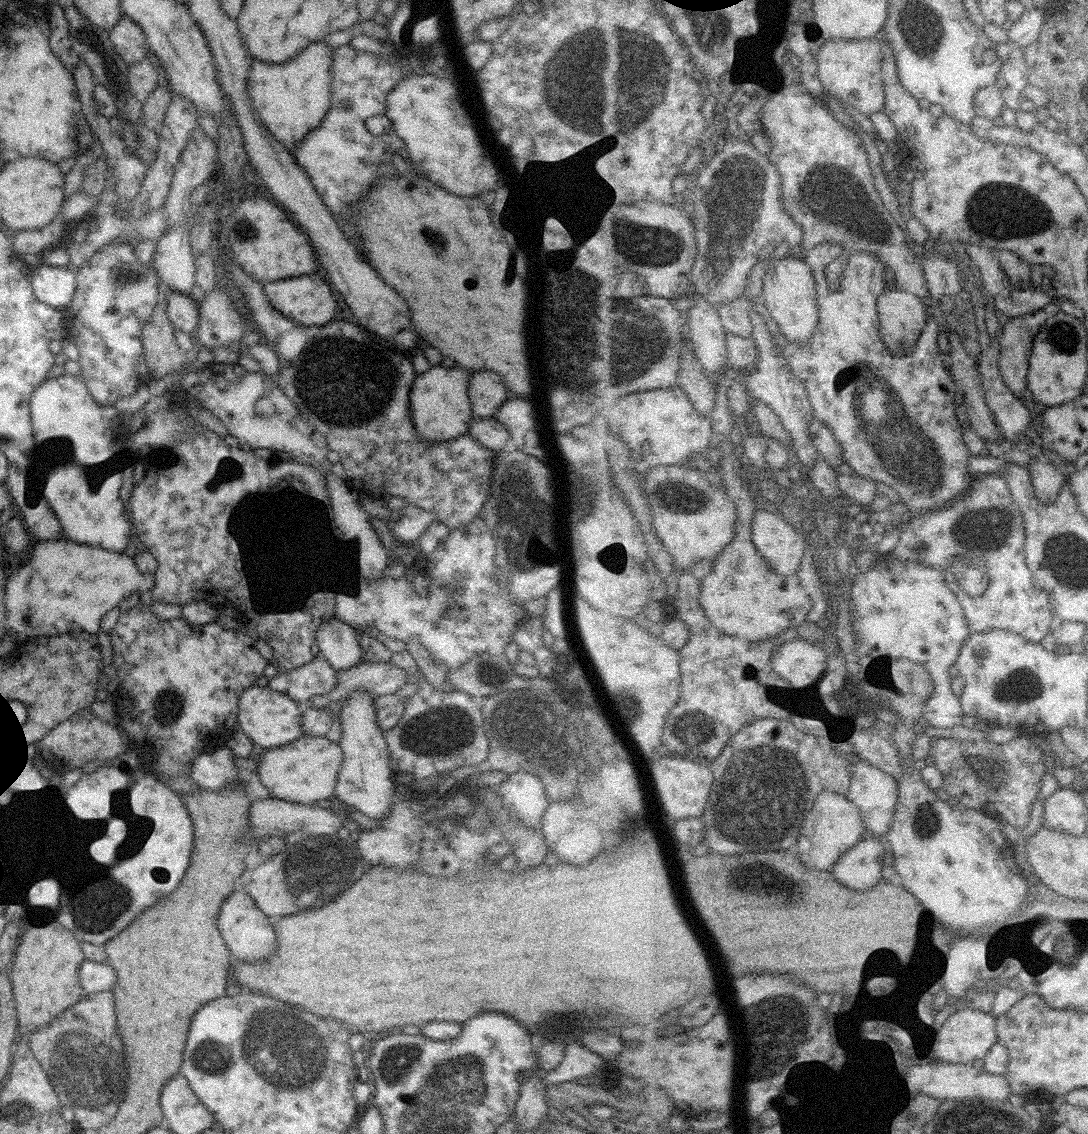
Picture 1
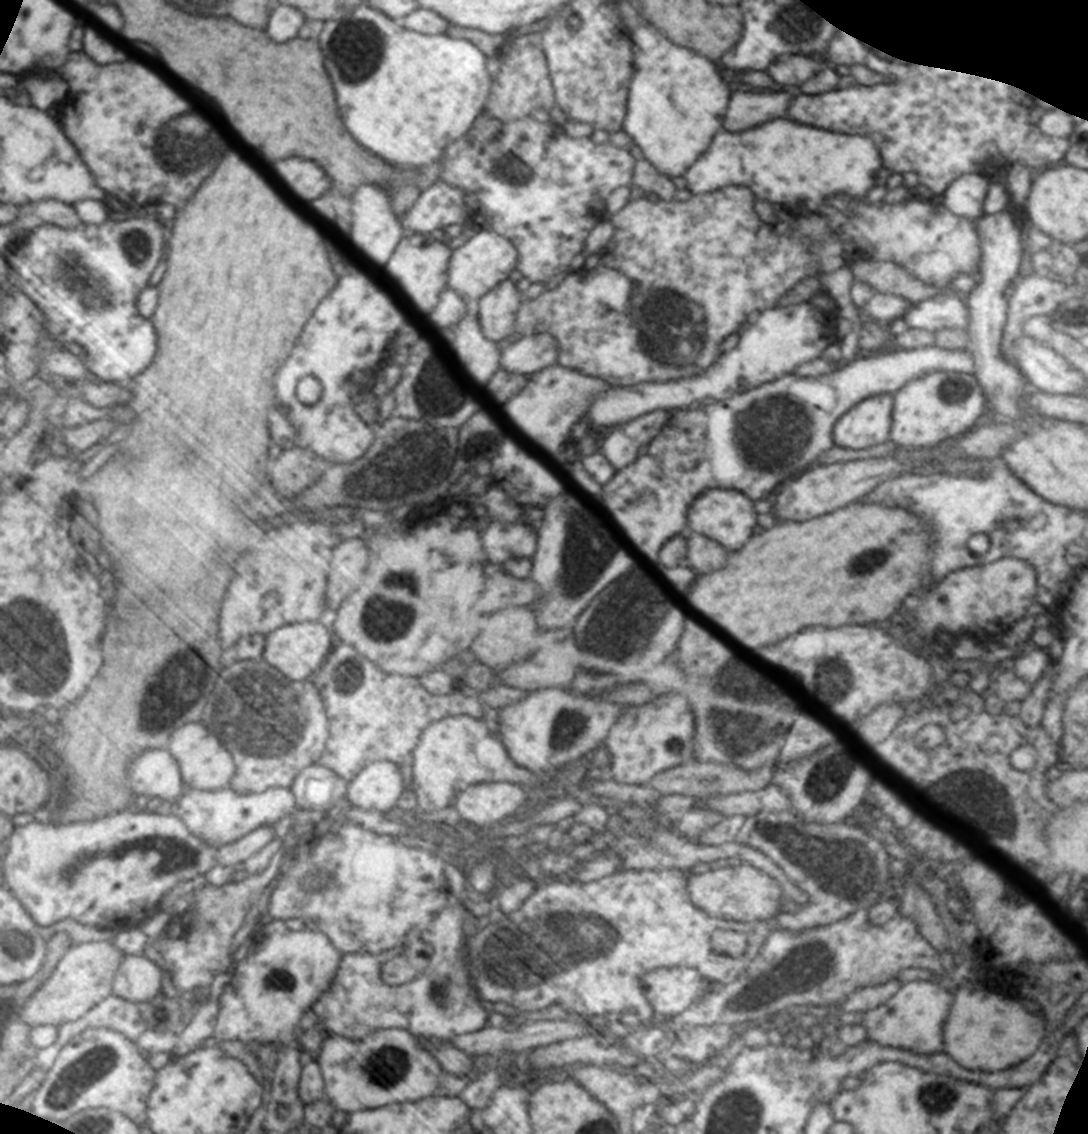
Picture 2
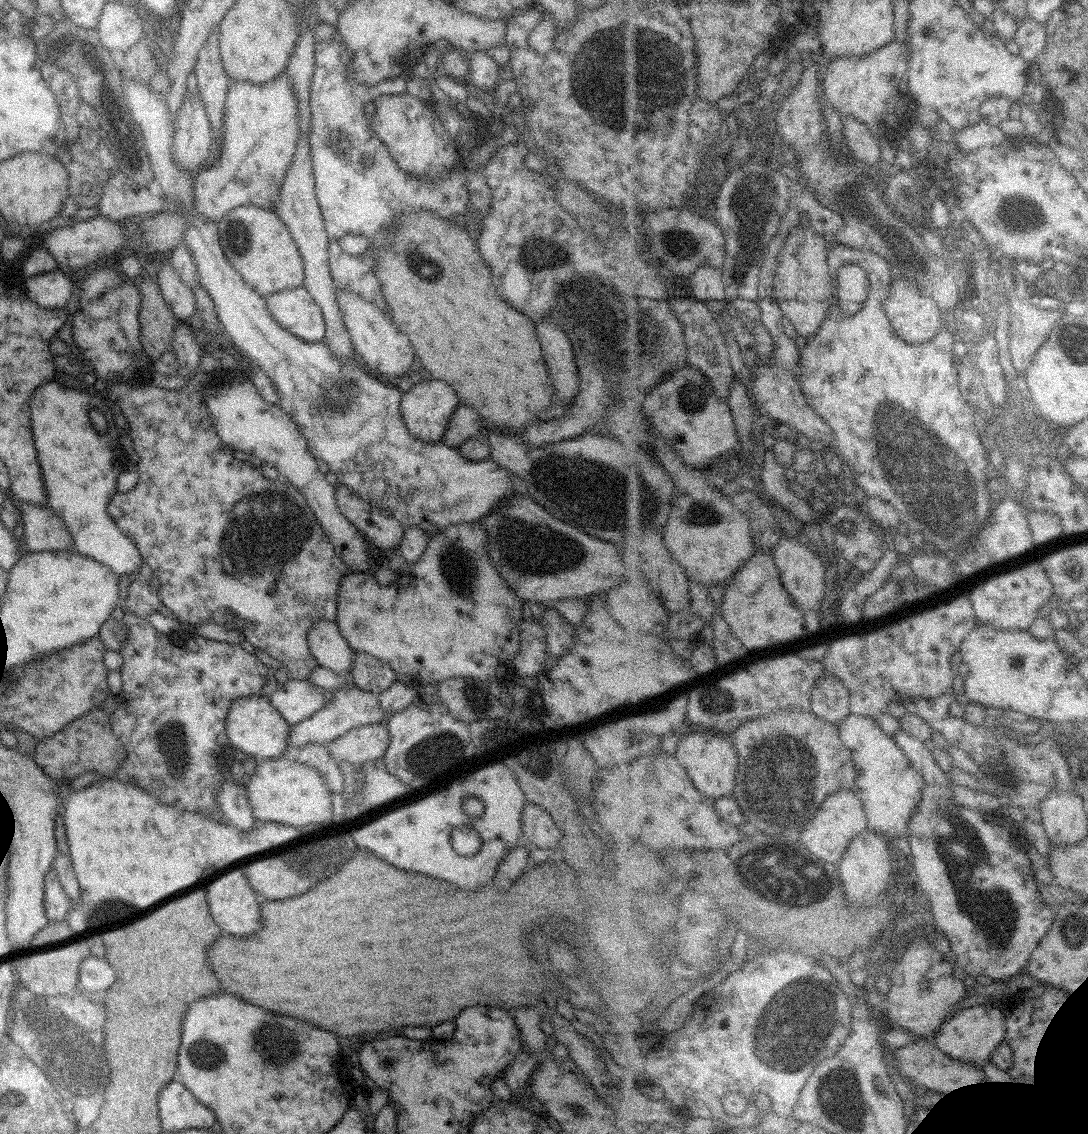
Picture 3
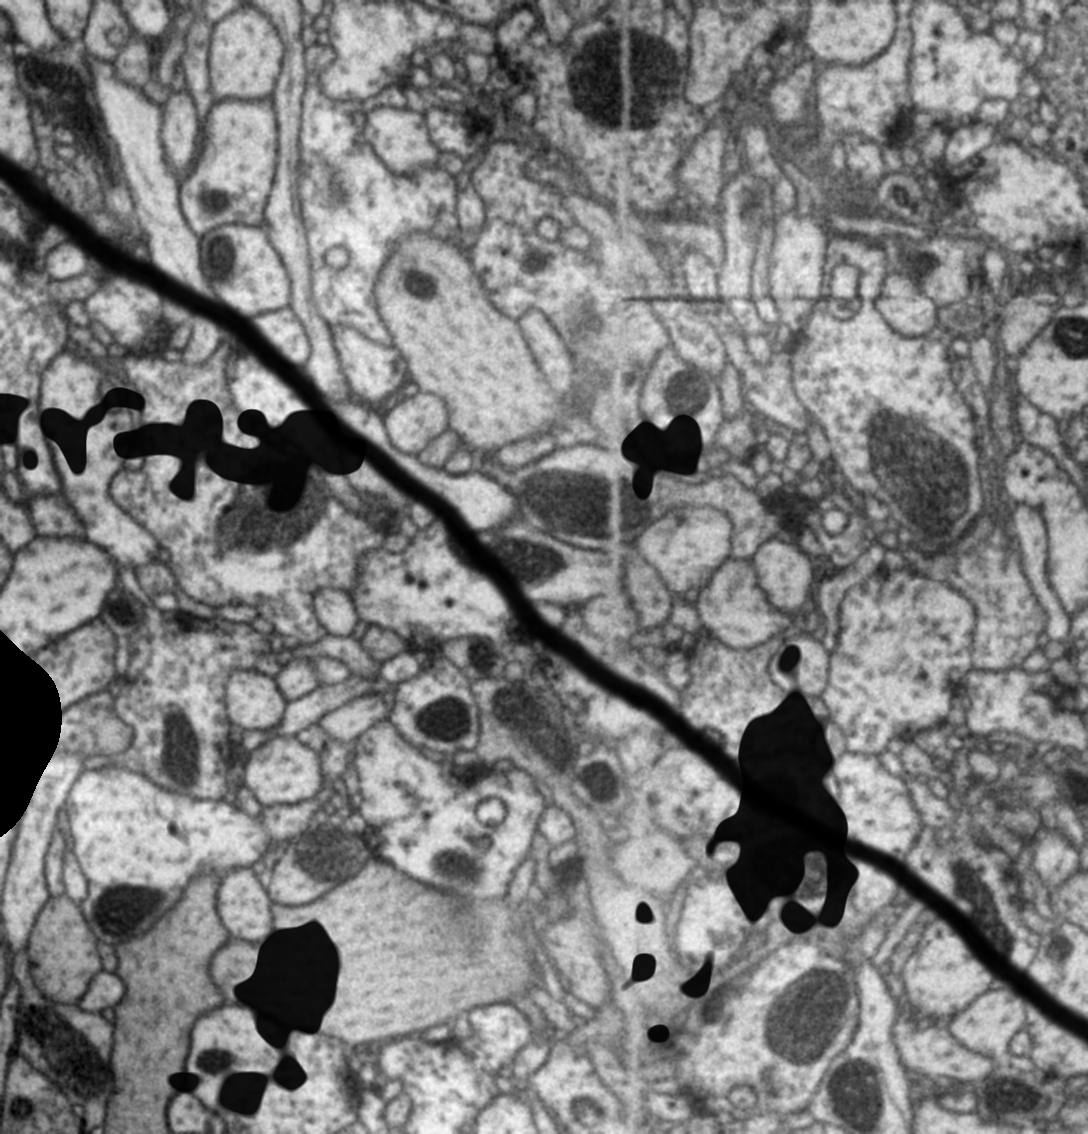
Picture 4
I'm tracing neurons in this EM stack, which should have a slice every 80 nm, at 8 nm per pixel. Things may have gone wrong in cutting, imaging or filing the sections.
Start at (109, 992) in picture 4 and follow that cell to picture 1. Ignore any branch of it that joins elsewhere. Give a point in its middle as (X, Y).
(93, 976)

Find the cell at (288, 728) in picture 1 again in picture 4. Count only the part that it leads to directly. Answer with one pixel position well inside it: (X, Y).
(252, 701)

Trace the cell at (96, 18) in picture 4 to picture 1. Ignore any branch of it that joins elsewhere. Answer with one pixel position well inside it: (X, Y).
(130, 43)

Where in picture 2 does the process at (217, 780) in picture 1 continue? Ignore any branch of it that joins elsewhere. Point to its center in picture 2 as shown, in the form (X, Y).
(439, 204)

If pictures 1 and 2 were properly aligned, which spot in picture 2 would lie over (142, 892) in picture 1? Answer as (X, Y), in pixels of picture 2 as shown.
(356, 90)

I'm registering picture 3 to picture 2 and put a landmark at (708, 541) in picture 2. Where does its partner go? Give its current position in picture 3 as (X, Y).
(450, 417)

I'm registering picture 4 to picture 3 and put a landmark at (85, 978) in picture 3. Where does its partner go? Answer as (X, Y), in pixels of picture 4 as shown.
(93, 989)

